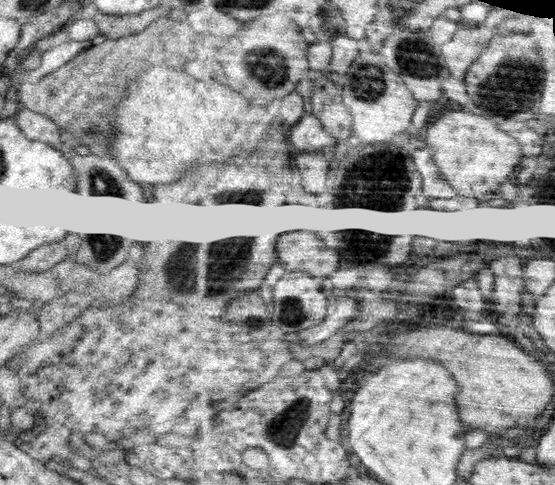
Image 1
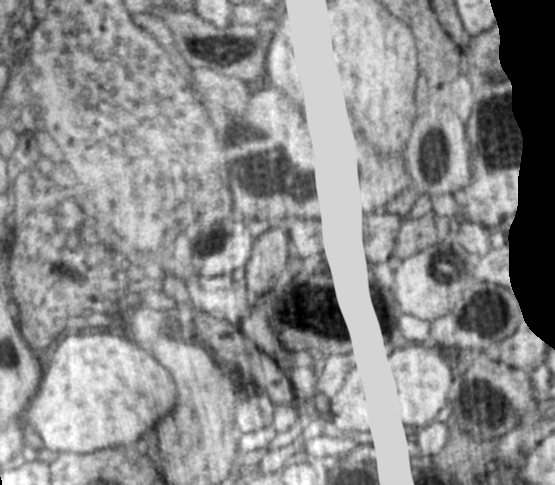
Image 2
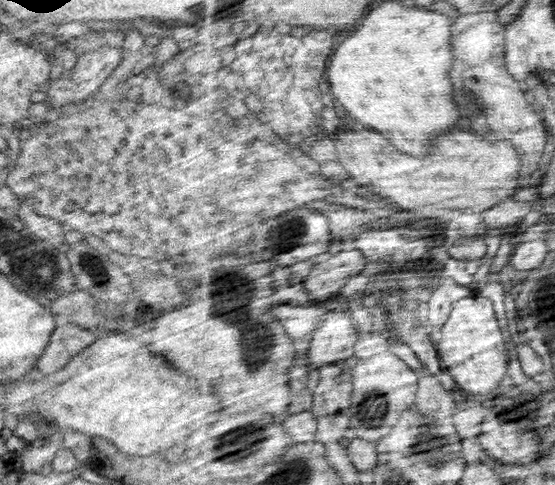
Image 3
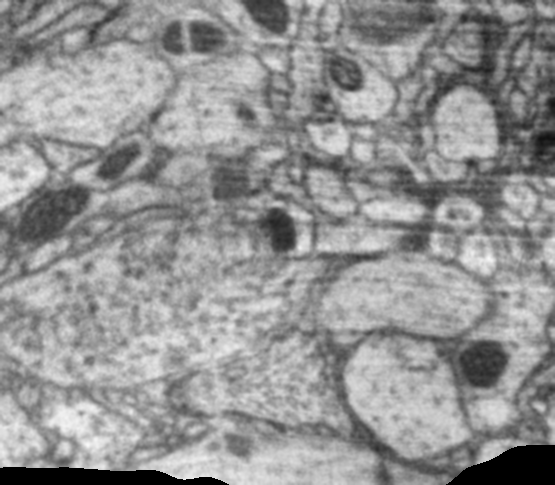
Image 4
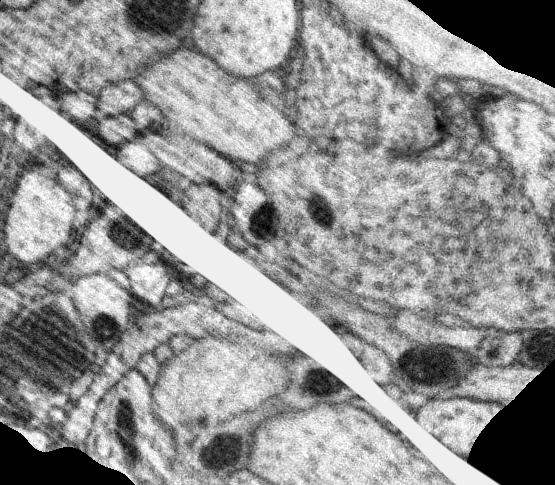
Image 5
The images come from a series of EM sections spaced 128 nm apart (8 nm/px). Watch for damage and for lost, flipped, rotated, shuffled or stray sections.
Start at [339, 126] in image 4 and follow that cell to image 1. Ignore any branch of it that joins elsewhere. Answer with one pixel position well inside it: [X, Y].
[310, 134]

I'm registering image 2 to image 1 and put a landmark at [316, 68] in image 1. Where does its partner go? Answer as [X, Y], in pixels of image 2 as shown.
[448, 217]

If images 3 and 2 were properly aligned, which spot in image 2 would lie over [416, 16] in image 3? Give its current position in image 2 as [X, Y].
[42, 427]

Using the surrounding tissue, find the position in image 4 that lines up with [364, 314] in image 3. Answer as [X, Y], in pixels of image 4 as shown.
[357, 151]

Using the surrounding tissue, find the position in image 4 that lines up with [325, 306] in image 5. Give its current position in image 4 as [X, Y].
[178, 182]

